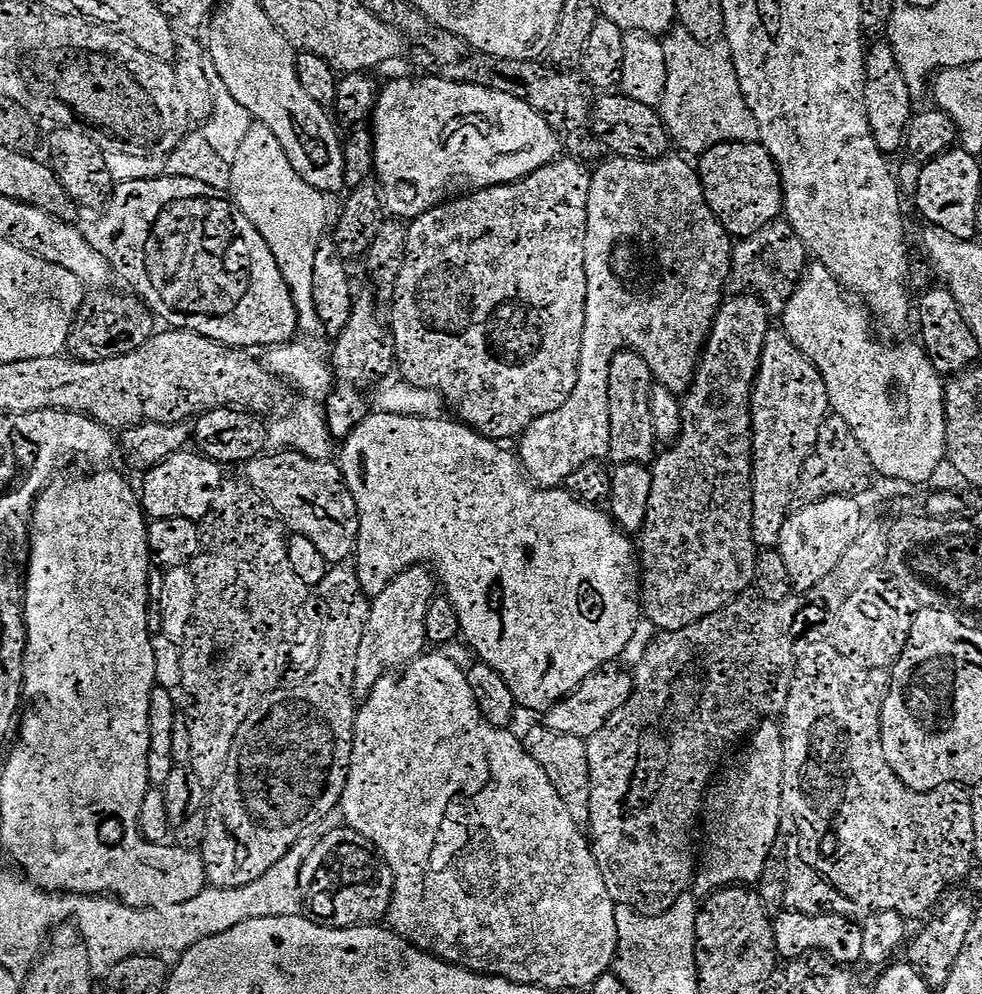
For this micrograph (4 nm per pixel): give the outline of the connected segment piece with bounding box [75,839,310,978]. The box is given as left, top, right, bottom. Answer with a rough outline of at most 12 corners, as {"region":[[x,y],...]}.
{"region":[[302,839],[262,878],[159,910],[84,898],[93,975],[131,956],[174,966],[254,918],[299,916]]}

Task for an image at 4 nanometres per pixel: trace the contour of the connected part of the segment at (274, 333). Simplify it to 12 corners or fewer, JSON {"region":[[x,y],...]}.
{"region":[[274,259],[236,272],[213,341],[234,350],[276,347],[299,327]]}

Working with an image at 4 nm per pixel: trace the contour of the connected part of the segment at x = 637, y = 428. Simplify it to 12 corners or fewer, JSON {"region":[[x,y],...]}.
{"region":[[634,350],[613,357],[607,422],[617,461],[657,455],[654,377]]}

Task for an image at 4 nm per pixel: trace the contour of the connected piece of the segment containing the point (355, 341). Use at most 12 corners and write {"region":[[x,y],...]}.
{"region":[[357,297],[330,355],[339,385],[324,413],[346,438],[367,416],[352,385],[369,376],[385,329]]}

